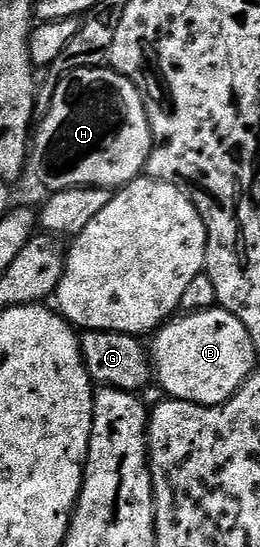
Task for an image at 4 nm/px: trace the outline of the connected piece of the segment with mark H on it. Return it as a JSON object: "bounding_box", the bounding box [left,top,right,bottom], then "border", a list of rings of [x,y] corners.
{"bounding_box":[28,65,155,192],"border":[[[101,65],[88,70],[71,70],[57,79],[51,97],[51,107],[36,126],[32,134],[32,145],[28,151],[28,166],[38,177],[46,192],[75,190],[81,186],[100,186],[104,190],[127,186],[135,178],[143,177],[150,150],[155,138],[150,131],[146,105],[134,82],[112,68],[102,70]]]}

